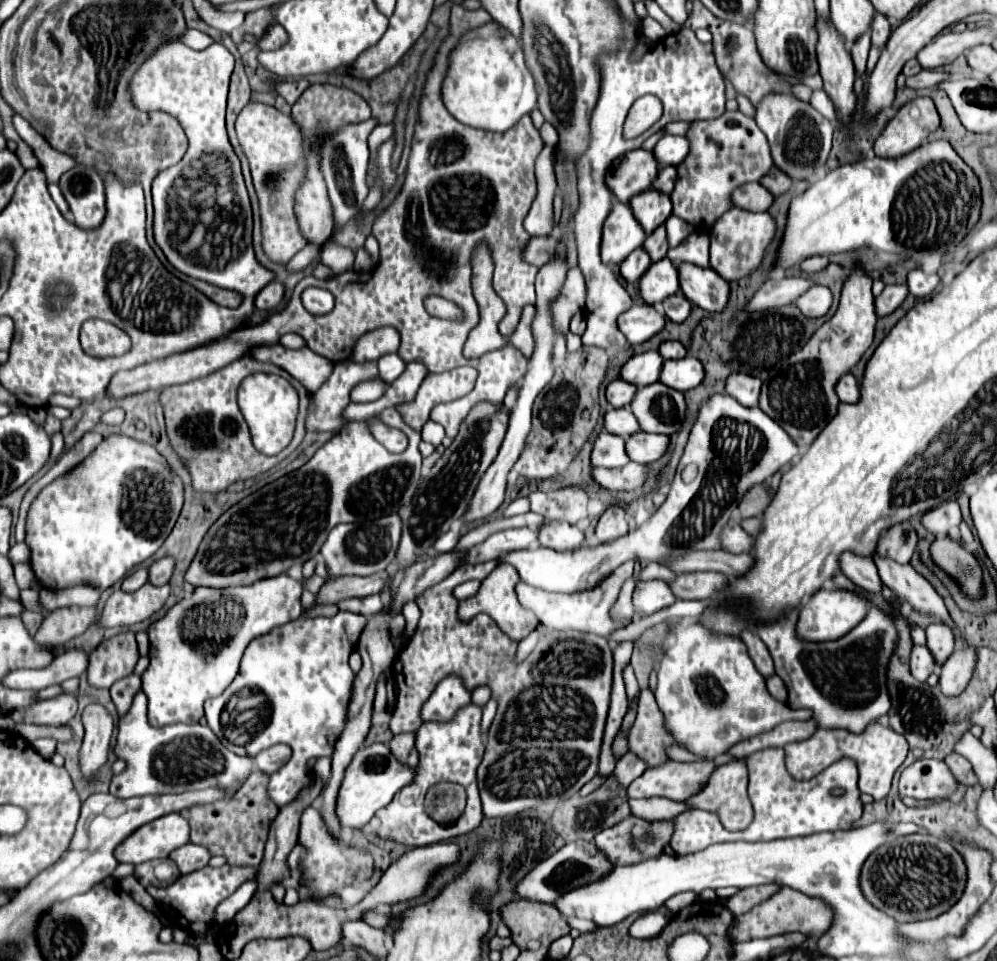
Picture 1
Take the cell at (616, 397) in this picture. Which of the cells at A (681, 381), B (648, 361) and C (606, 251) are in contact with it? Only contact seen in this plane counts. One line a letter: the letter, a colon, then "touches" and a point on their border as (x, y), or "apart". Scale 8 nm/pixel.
A: apart
B: touches (629, 382)
C: apart

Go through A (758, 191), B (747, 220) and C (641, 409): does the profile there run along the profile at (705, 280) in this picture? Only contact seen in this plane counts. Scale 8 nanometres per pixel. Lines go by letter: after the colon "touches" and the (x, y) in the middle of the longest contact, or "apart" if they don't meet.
A: apart
B: touches (718, 273)
C: apart

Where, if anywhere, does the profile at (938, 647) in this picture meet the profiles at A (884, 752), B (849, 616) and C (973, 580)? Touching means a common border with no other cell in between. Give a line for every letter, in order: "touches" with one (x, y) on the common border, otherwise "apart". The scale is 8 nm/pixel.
A: apart
B: apart
C: apart

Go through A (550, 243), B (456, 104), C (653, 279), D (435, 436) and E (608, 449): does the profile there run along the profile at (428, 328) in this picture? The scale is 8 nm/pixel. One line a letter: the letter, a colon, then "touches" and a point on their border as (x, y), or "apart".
A: touches (522, 255)
B: touches (443, 101)
C: apart
D: touches (439, 424)
E: apart

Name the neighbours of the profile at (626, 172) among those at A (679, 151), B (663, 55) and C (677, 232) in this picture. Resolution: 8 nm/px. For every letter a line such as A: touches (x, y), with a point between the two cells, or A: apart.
A: touches (655, 159)
B: touches (611, 168)
C: apart

